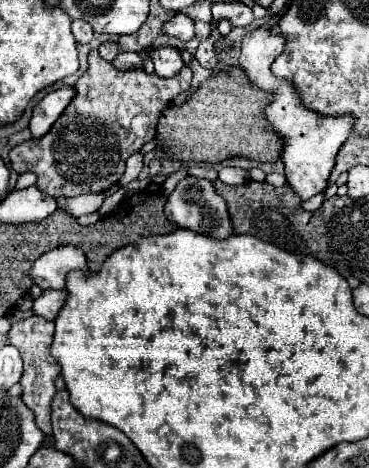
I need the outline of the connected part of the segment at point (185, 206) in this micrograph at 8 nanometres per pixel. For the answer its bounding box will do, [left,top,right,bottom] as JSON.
[165,177,233,239]

